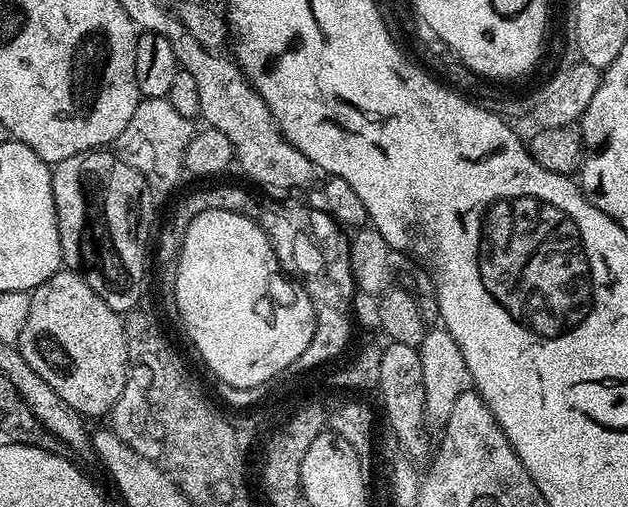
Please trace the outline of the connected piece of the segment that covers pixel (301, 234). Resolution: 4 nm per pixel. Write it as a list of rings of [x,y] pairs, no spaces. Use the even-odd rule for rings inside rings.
[[[267,201],[262,205],[263,202],[257,209],[258,223],[267,232],[275,258],[279,260],[279,265],[288,278],[299,282],[317,275],[319,271],[325,271],[325,251],[329,251],[329,239],[337,241],[335,232],[341,228],[339,222],[322,208],[319,210],[310,209],[307,205],[286,205],[283,201]]]

